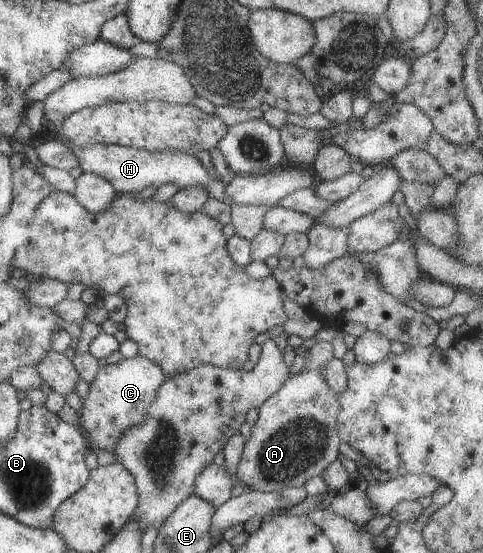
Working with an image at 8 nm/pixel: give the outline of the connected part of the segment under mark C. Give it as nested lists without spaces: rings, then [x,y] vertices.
[[[139,353],[132,358],[123,358],[114,364],[99,367],[89,394],[81,398],[82,406],[77,410],[80,422],[78,430],[88,442],[89,453],[95,450],[112,452],[122,432],[126,432],[128,427],[142,424],[158,388],[166,379],[162,366]]]

